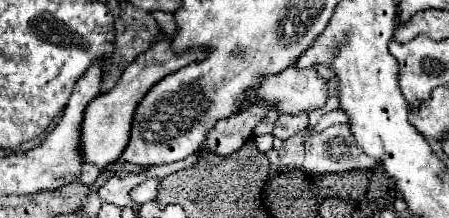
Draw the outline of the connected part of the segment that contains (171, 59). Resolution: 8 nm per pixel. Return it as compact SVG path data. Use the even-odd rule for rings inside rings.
M169 39L159 41L157 45L153 45L149 51L145 51L143 55L139 55L121 75L121 79L117 81L117 85L107 91L97 95L89 107L85 109L83 121L81 121L81 141L79 141L79 151L85 163L93 163L99 169L103 169L105 165L117 161L123 153L123 149L127 147L129 141L129 131L131 131L131 121L133 121L133 111L137 107L137 103L143 99L143 95L157 83L161 81L165 75L195 63L199 59L203 59L205 55L201 51L187 51L183 55L175 55L169 49Z

